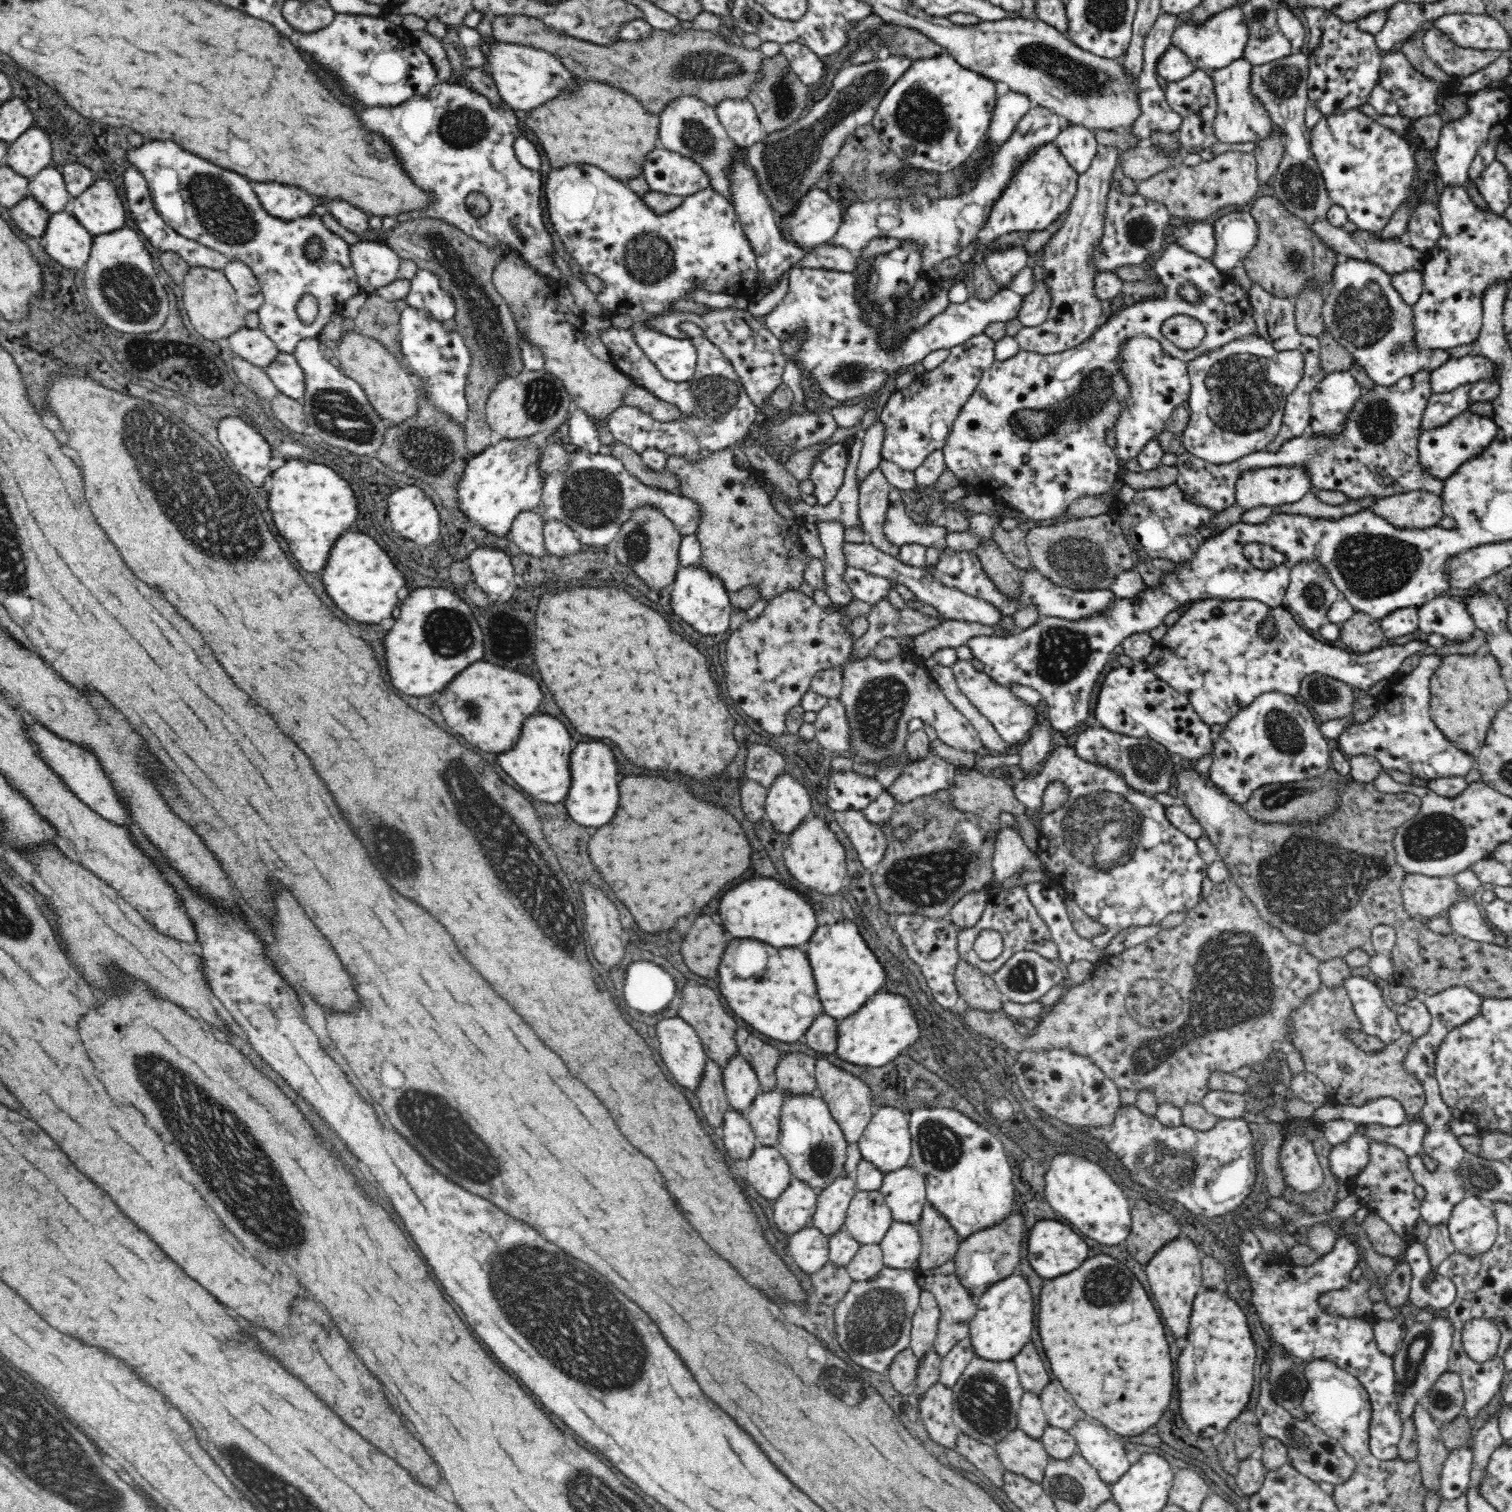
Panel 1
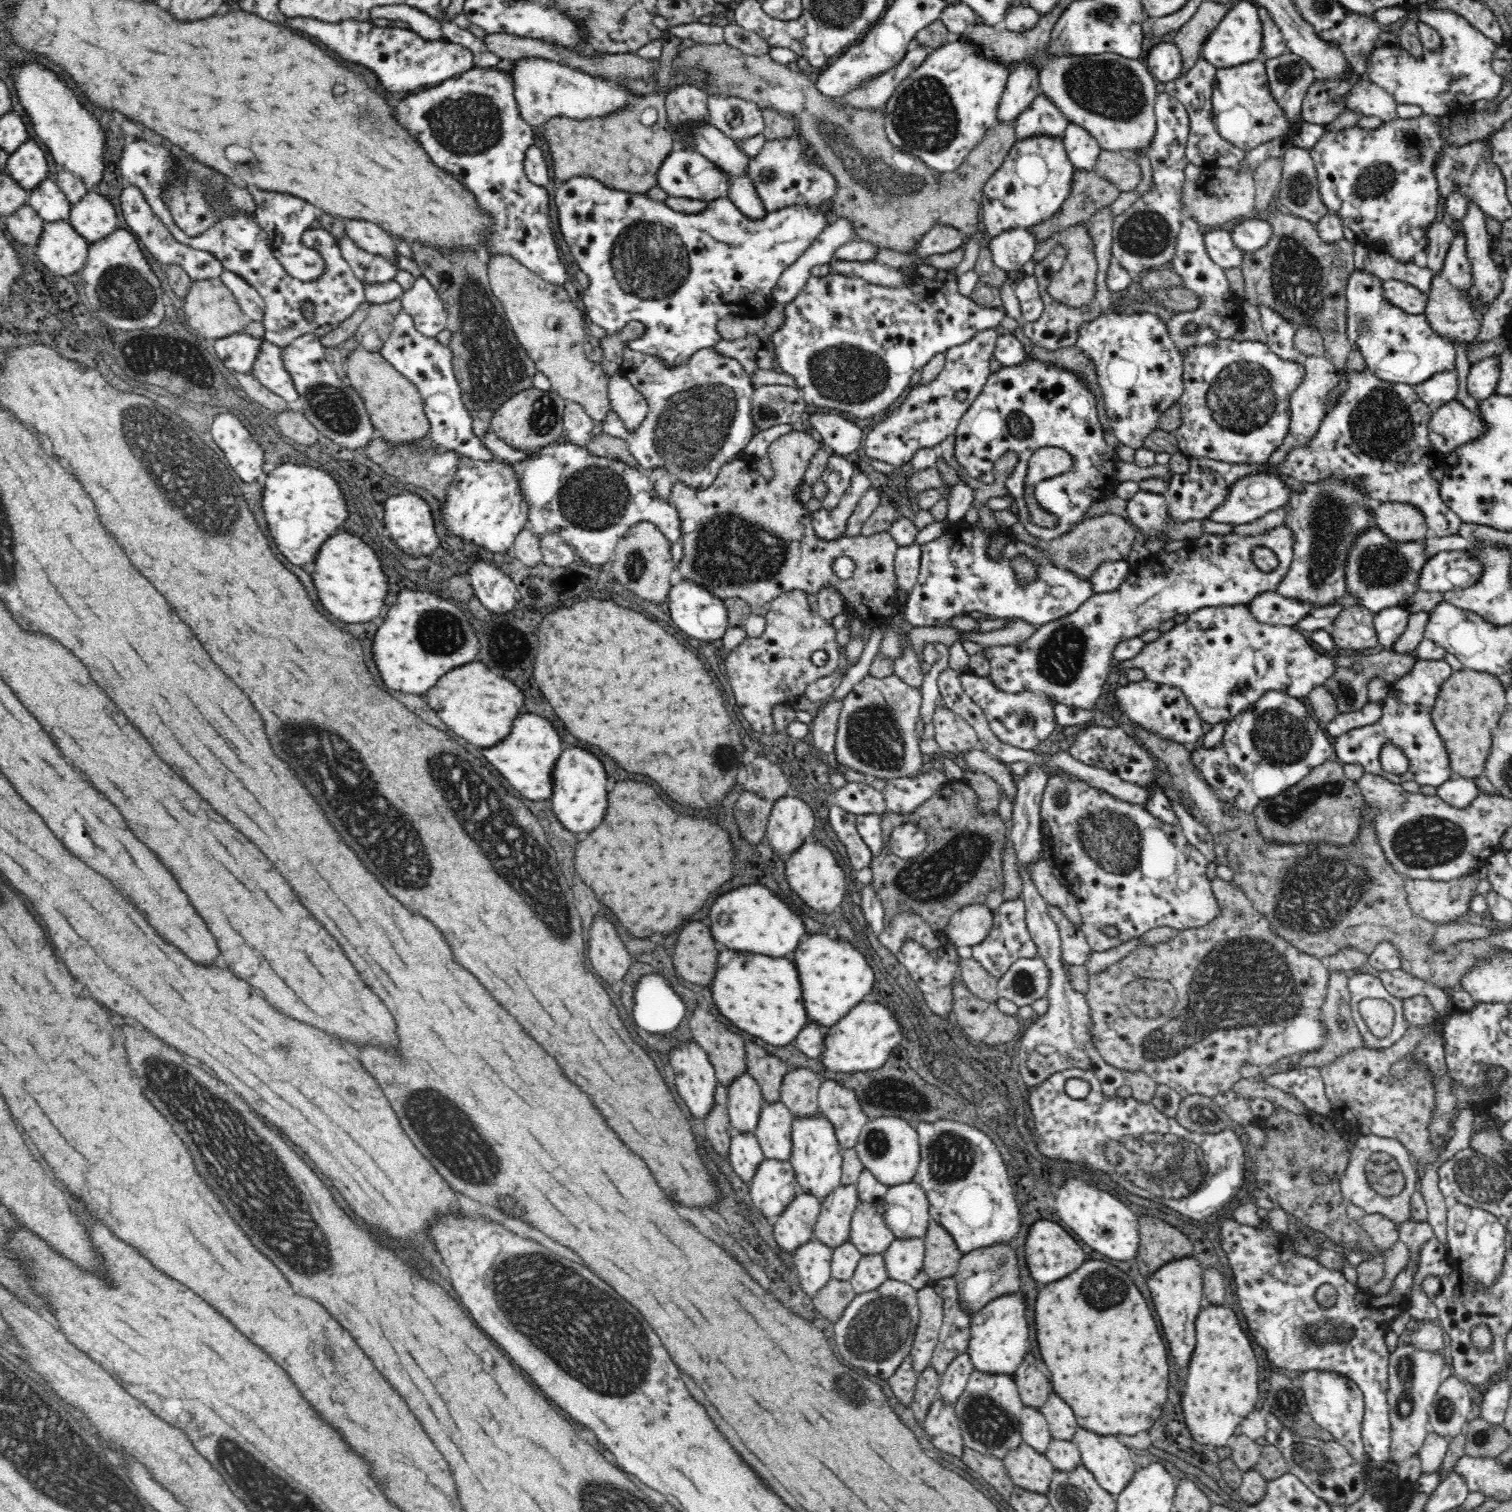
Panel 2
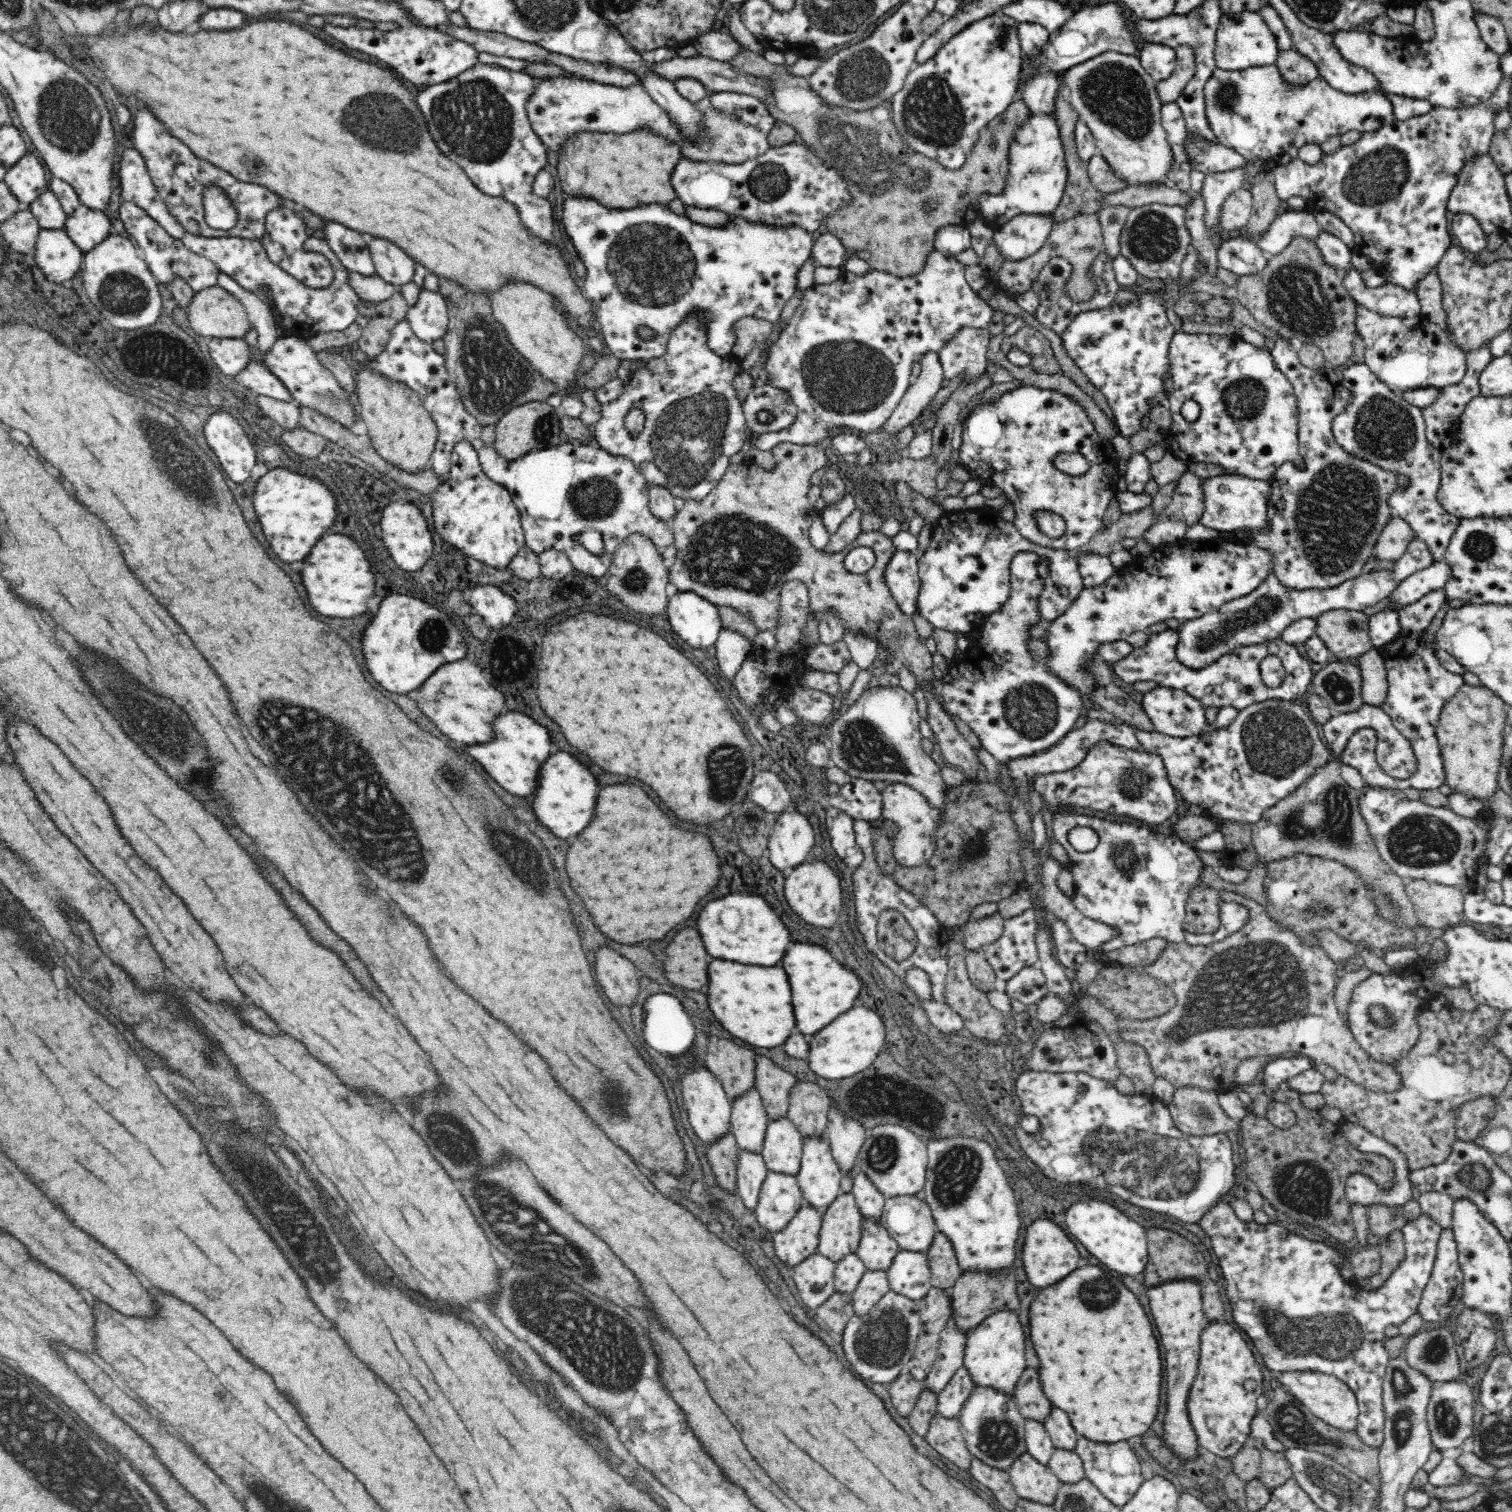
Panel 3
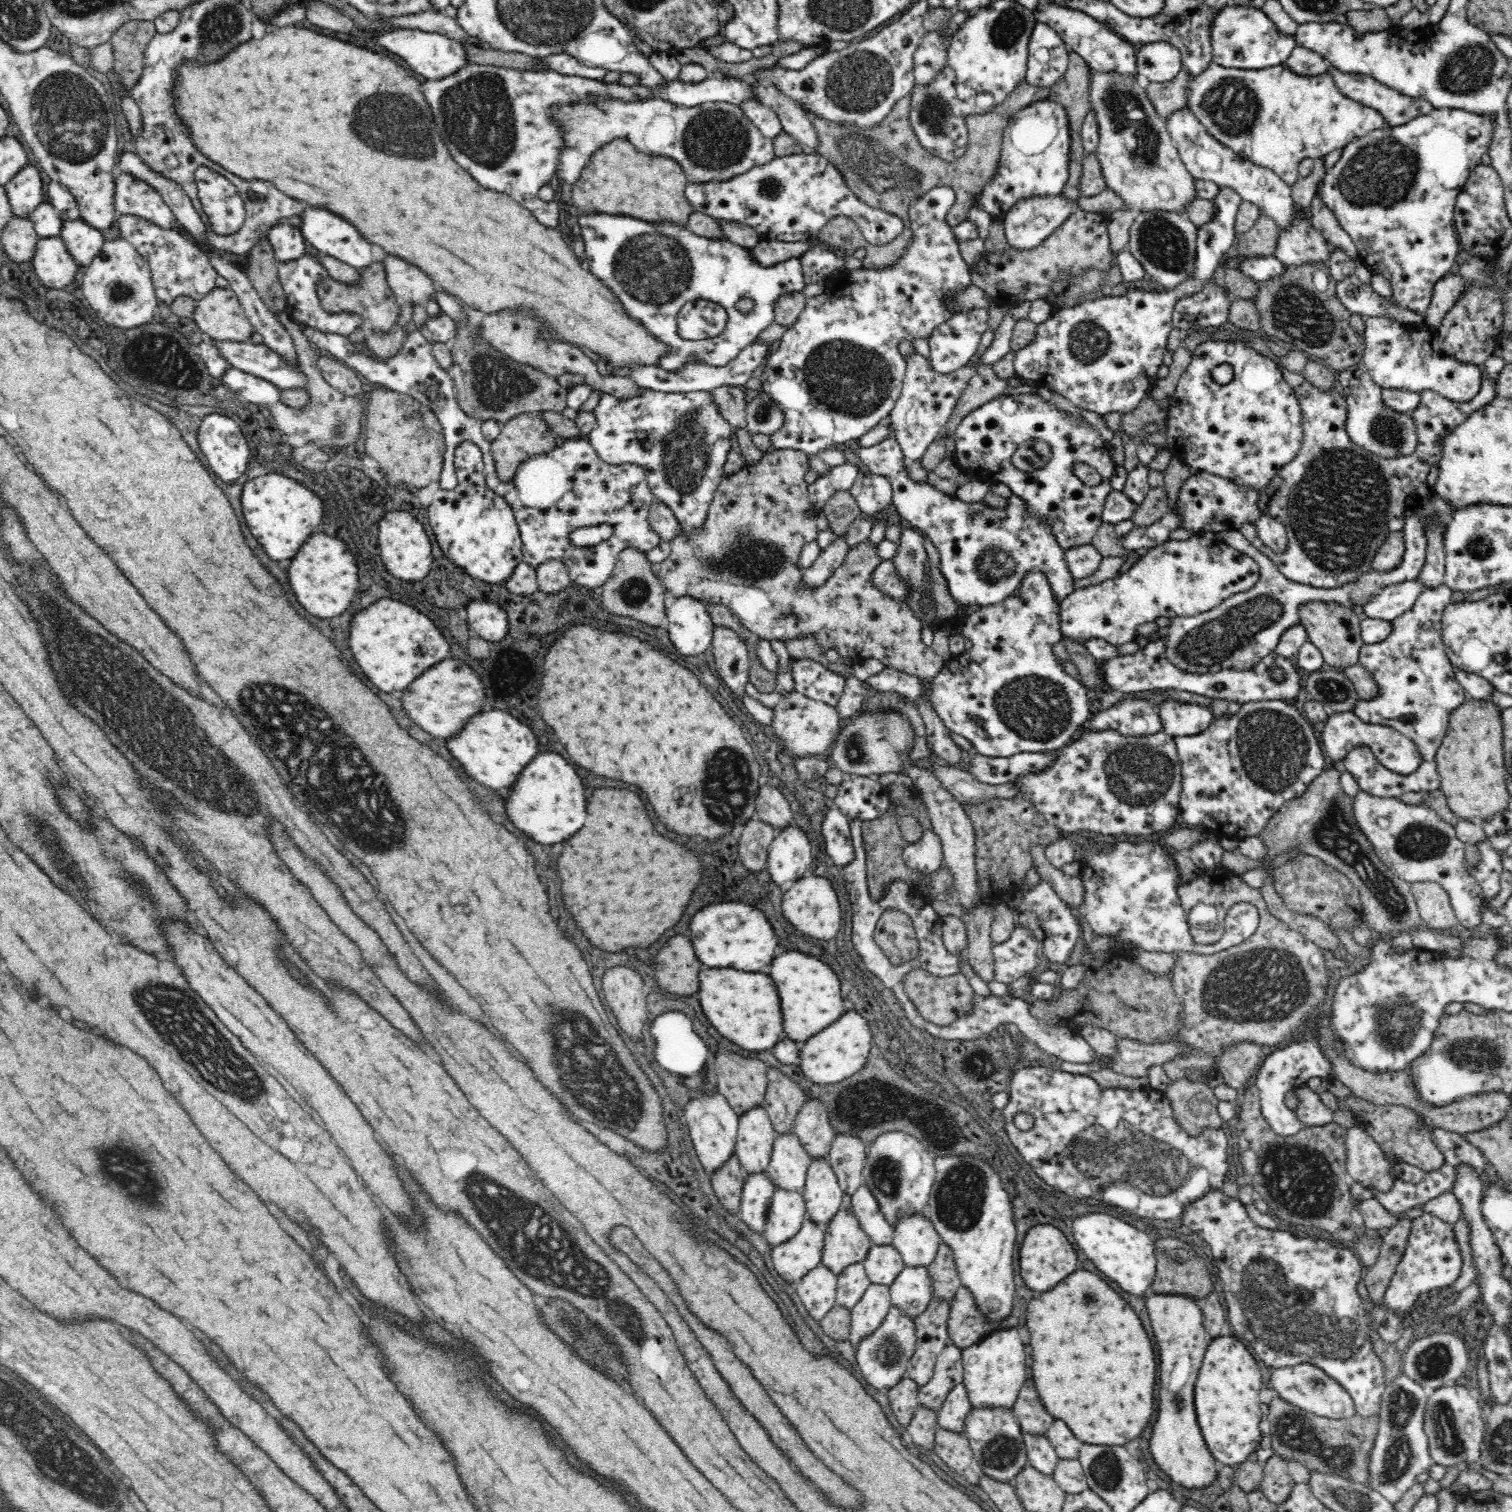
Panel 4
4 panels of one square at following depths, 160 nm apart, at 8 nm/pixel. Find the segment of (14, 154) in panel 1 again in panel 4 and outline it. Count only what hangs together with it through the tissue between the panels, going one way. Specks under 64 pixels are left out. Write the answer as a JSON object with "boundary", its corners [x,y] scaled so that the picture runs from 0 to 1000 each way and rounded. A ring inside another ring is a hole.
{"boundary":[[[21,108],[17,109],[5,122],[3,122],[3,128],[8,137],[8,144],[19,145],[19,142],[22,140],[26,135],[30,134],[29,127],[28,126],[28,118],[26,114]]]}

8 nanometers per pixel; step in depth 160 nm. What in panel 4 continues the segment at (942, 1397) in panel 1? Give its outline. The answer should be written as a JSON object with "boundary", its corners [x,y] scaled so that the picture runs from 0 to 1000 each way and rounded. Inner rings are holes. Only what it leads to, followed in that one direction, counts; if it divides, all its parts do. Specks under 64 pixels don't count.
{"boundary":[[[620,944],[617,960],[632,975],[639,978],[644,983],[647,983],[650,974],[644,962],[641,952],[638,948],[635,949]]]}

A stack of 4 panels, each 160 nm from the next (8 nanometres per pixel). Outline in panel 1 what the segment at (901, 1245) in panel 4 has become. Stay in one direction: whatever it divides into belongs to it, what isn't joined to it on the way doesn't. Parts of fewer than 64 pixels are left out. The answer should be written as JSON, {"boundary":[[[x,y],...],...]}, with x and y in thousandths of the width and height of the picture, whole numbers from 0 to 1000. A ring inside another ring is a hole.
{"boundary":[[[603,771],[585,777],[582,788],[589,798],[591,808],[607,812],[613,796],[610,778]]]}

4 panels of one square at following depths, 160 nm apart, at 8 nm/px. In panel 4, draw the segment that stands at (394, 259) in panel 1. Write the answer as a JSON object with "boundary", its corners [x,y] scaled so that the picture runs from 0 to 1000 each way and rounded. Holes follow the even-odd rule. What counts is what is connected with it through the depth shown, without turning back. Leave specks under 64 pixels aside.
{"boundary":[[[205,136],[198,142],[198,151],[206,166],[216,168],[234,177],[242,177],[251,168],[232,147],[216,138]]]}

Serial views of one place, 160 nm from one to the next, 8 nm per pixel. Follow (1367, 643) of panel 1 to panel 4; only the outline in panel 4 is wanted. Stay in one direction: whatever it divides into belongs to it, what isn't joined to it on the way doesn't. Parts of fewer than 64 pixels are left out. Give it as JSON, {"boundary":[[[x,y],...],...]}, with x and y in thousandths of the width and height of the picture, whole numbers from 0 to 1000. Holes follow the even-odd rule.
{"boundary":[[[865,397],[858,402],[858,411],[864,417],[865,424],[872,428],[877,442],[888,443],[899,439],[899,431],[901,425],[899,421],[899,409],[890,399]]]}

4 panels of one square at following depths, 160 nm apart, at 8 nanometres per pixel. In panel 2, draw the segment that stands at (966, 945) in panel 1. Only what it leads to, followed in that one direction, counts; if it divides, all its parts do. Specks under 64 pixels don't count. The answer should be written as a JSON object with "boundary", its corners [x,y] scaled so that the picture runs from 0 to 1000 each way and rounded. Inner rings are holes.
{"boundary":[[[677,595],[664,596],[657,602],[657,614],[655,615],[653,620],[648,624],[643,626],[643,632],[654,643],[661,647],[673,634],[684,634],[686,632],[685,626],[683,623],[679,610],[678,609],[678,598]]]}

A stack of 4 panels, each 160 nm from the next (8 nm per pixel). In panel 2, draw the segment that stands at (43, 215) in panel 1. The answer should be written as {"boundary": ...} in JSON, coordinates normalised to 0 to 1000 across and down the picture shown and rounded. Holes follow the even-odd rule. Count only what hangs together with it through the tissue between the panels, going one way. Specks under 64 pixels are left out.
{"boundary":[[[15,136],[11,140],[6,142],[3,147],[4,152],[9,159],[22,162],[26,159],[30,147],[20,136]]]}

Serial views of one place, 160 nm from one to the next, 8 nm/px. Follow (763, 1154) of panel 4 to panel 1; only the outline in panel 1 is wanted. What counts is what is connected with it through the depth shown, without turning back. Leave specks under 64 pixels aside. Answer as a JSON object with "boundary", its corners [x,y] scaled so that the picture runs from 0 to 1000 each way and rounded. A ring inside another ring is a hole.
{"boundary":[[[487,698],[485,700],[482,701],[481,704],[478,706],[478,718],[479,718],[482,732],[483,734],[488,735],[488,736],[492,738],[495,735],[500,724],[503,724],[503,718],[499,707],[495,702],[492,701],[491,698]]]}

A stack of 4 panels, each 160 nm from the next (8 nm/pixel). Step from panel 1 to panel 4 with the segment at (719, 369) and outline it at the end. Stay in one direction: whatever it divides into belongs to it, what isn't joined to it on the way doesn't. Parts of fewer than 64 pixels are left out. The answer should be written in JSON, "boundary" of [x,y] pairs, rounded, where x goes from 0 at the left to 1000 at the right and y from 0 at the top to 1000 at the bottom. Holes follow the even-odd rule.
{"boundary":[[[459,199],[450,204],[447,220],[455,225],[470,224],[479,219],[481,212],[481,208],[477,201]],[[427,257],[418,264],[409,264],[399,259],[396,259],[396,261],[396,267],[392,272],[394,282],[388,288],[395,302],[403,308],[423,308],[428,312],[428,318],[433,331],[444,337],[447,343],[450,345],[450,352],[454,354],[464,353],[473,324],[480,314],[478,308],[484,296],[483,288],[487,285],[474,271],[470,259],[445,260]]]}

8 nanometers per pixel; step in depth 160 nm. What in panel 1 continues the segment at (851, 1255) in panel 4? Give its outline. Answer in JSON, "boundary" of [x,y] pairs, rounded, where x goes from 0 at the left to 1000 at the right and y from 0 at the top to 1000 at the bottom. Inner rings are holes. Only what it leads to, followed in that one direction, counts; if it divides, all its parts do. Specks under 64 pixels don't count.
{"boundary":[[[560,778],[554,779],[548,786],[542,788],[537,811],[547,818],[558,813],[562,794],[566,788],[565,780]]]}

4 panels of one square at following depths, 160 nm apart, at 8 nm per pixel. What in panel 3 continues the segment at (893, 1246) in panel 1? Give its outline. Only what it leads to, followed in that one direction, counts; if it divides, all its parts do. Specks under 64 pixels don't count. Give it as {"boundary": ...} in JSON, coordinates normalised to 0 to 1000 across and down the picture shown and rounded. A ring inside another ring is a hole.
{"boundary":[[[596,827],[593,829],[586,843],[590,854],[604,860],[608,860],[613,857],[614,852],[608,852],[615,851],[616,846],[612,829]]]}

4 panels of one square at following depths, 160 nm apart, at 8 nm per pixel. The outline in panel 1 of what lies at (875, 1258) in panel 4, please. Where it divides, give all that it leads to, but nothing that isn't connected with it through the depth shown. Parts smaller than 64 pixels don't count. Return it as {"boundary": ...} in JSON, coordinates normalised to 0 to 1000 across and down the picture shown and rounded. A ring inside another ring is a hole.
{"boundary":[[[567,787],[562,794],[558,813],[569,823],[581,823],[590,809],[589,798],[582,787]]]}

